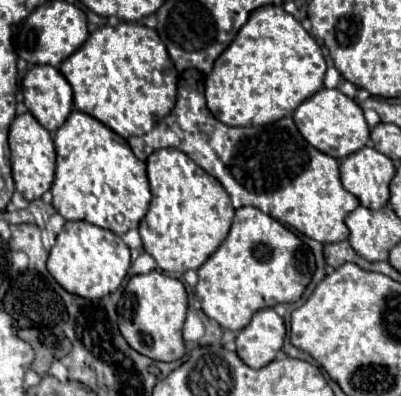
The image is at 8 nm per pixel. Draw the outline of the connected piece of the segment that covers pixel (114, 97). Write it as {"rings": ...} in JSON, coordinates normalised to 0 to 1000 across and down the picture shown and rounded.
{"rings":[[[342,56],[242,71],[217,106],[152,157],[147,177],[182,217],[187,268],[307,348],[367,338],[441,253],[441,177],[392,76]]]}

